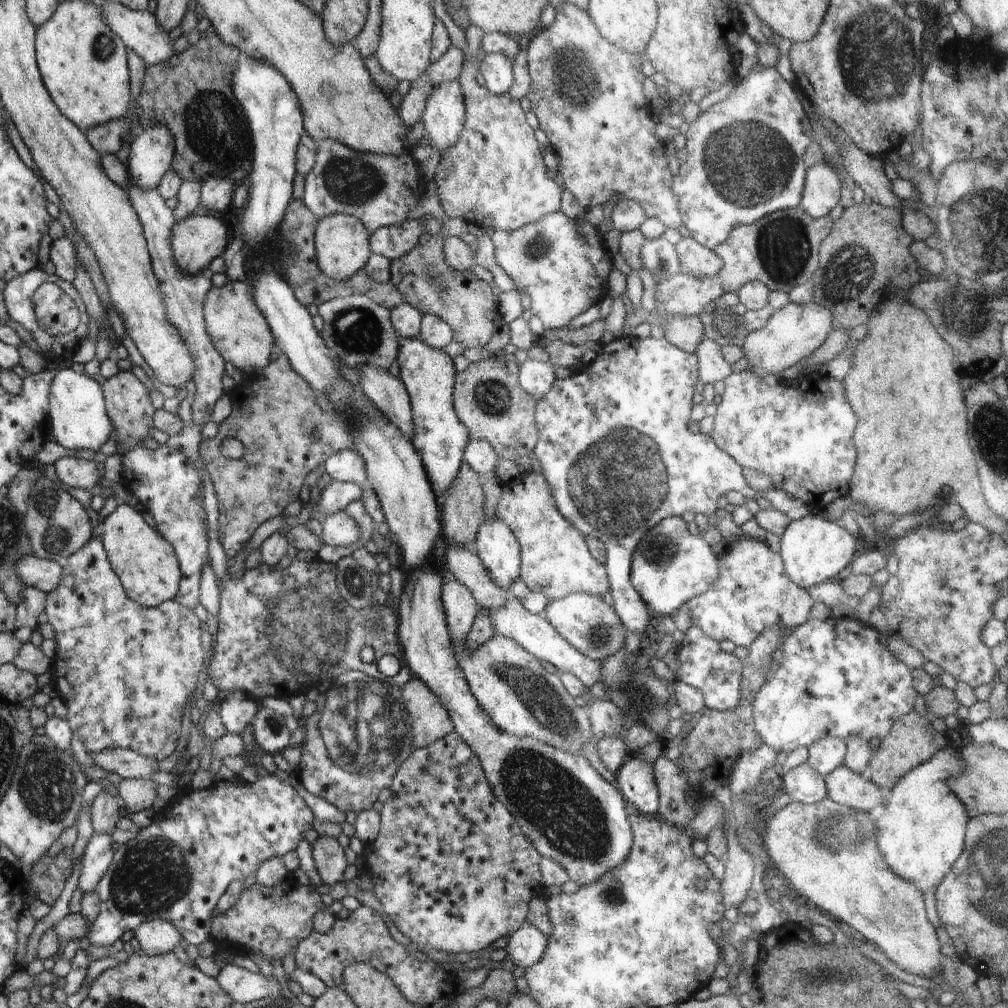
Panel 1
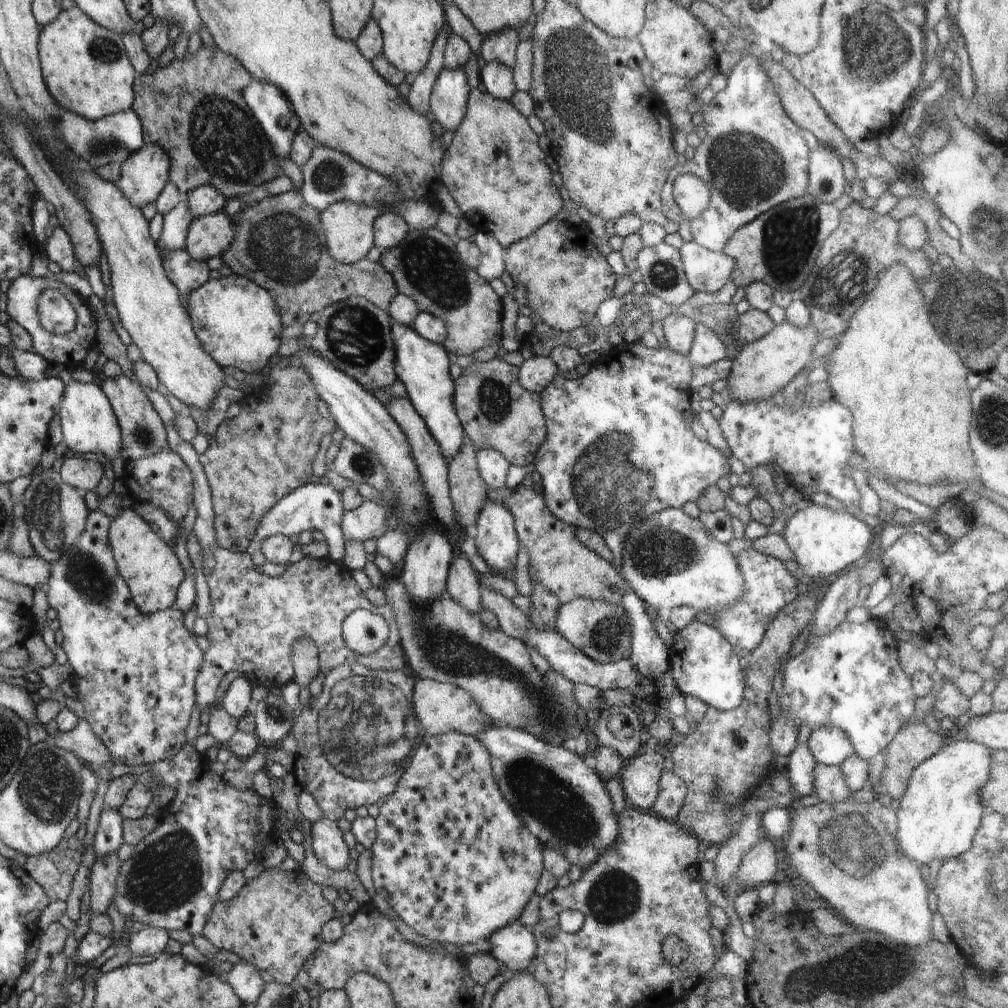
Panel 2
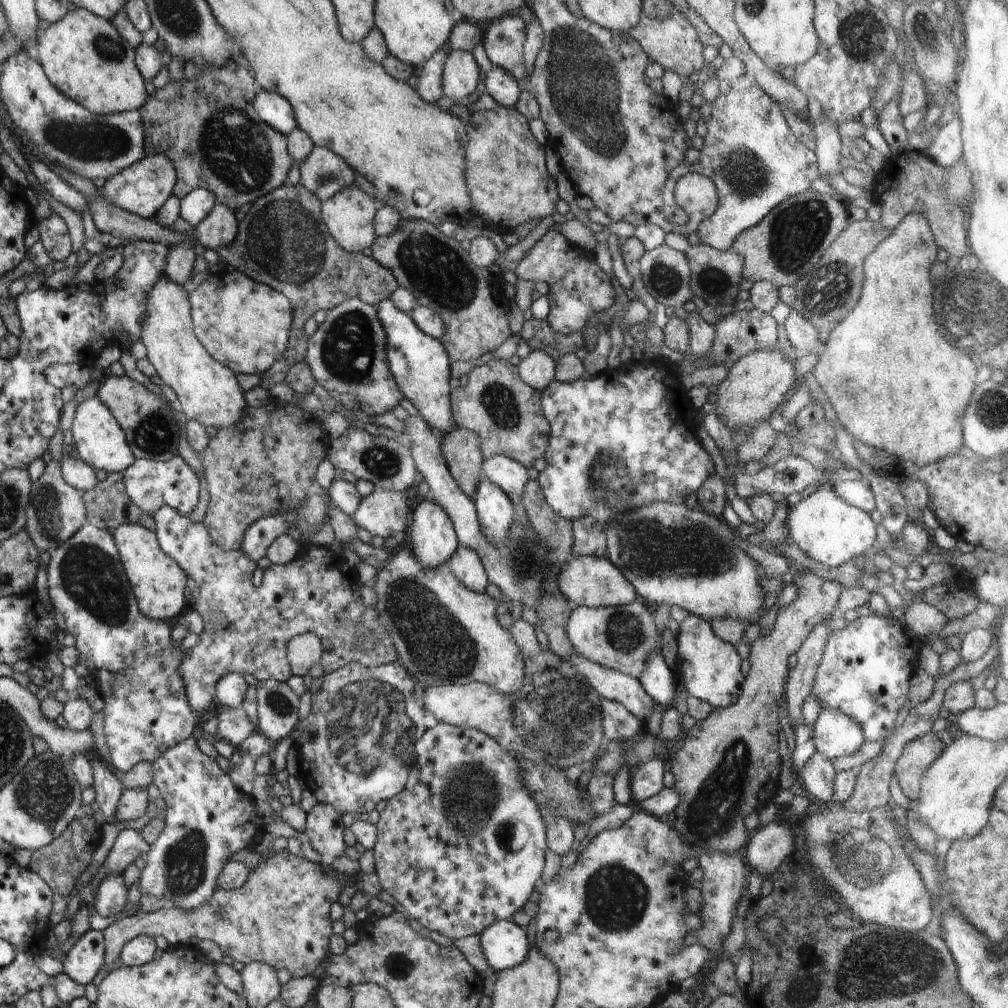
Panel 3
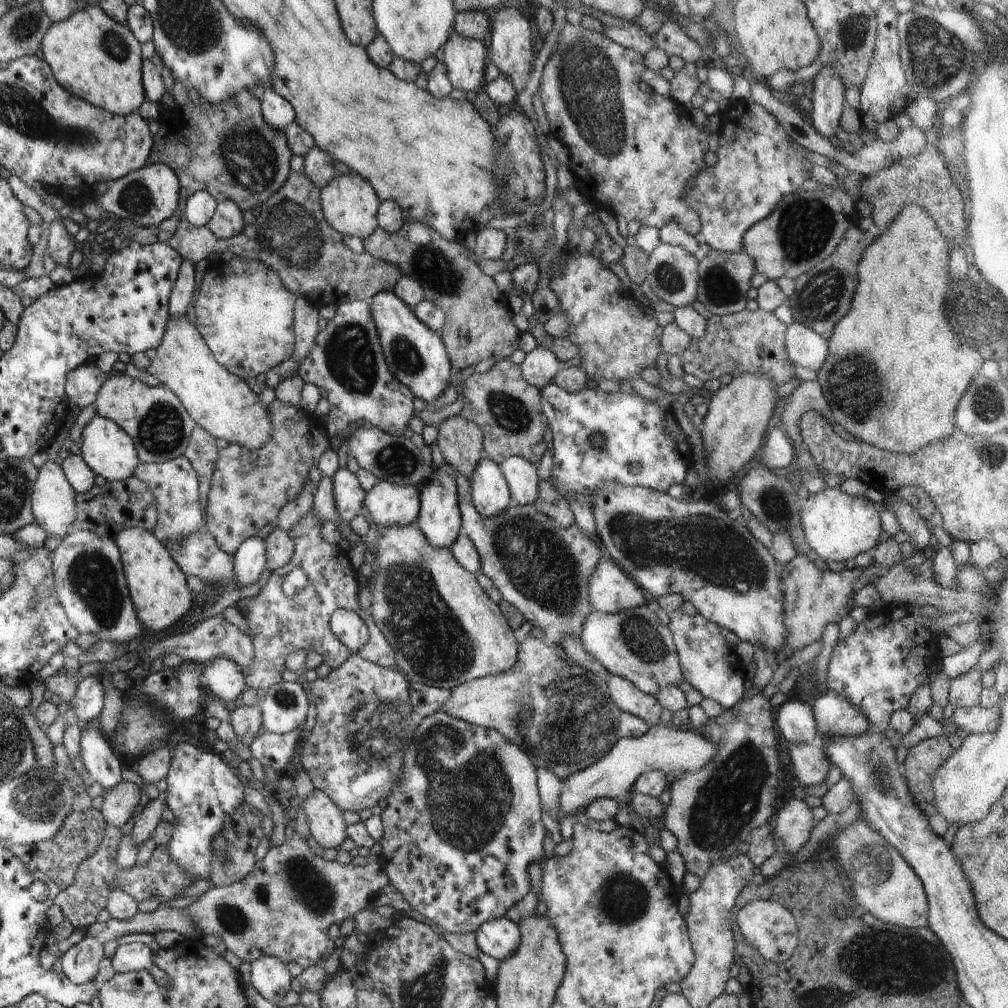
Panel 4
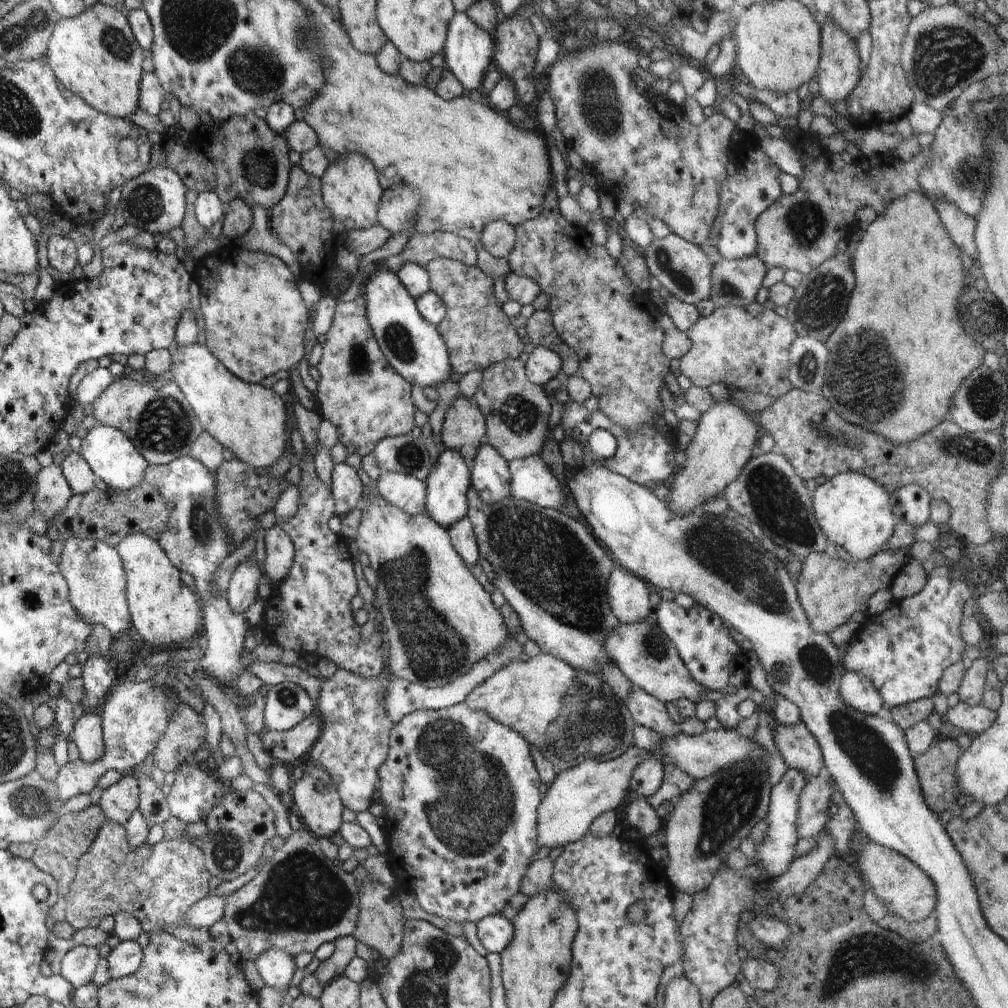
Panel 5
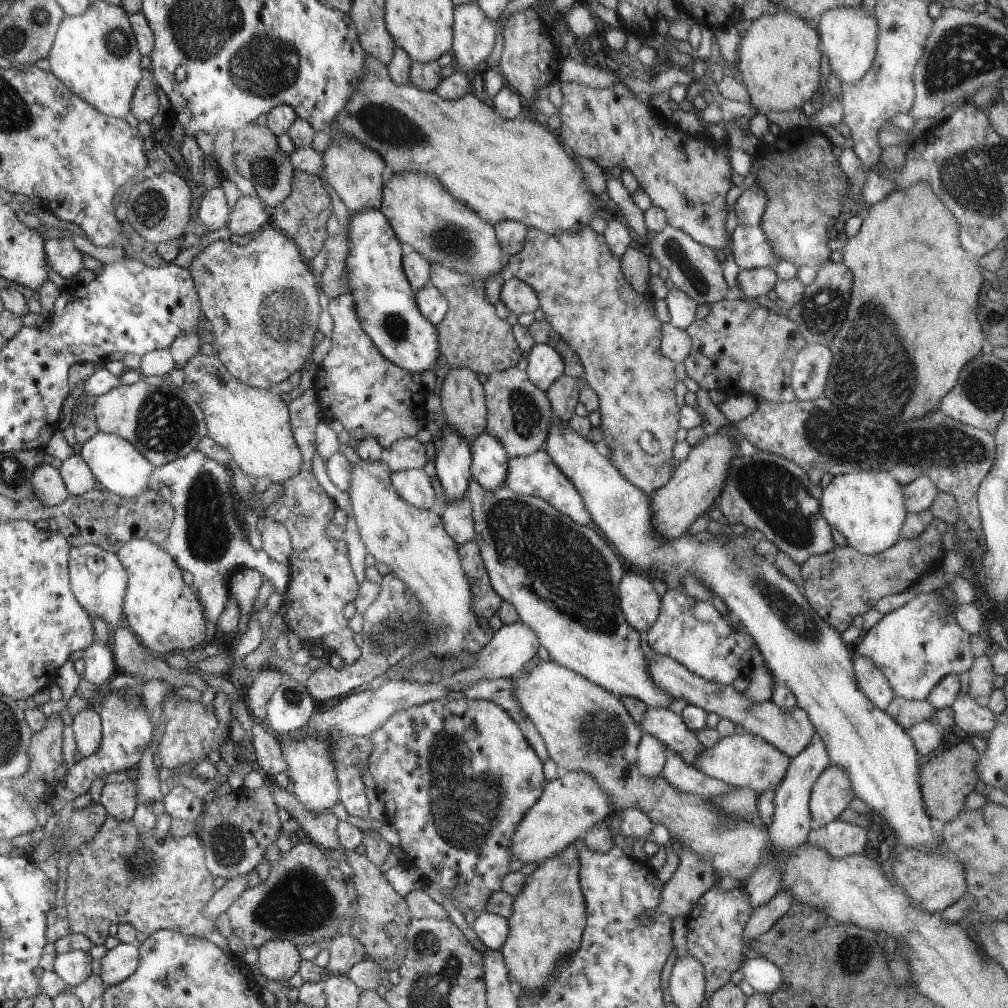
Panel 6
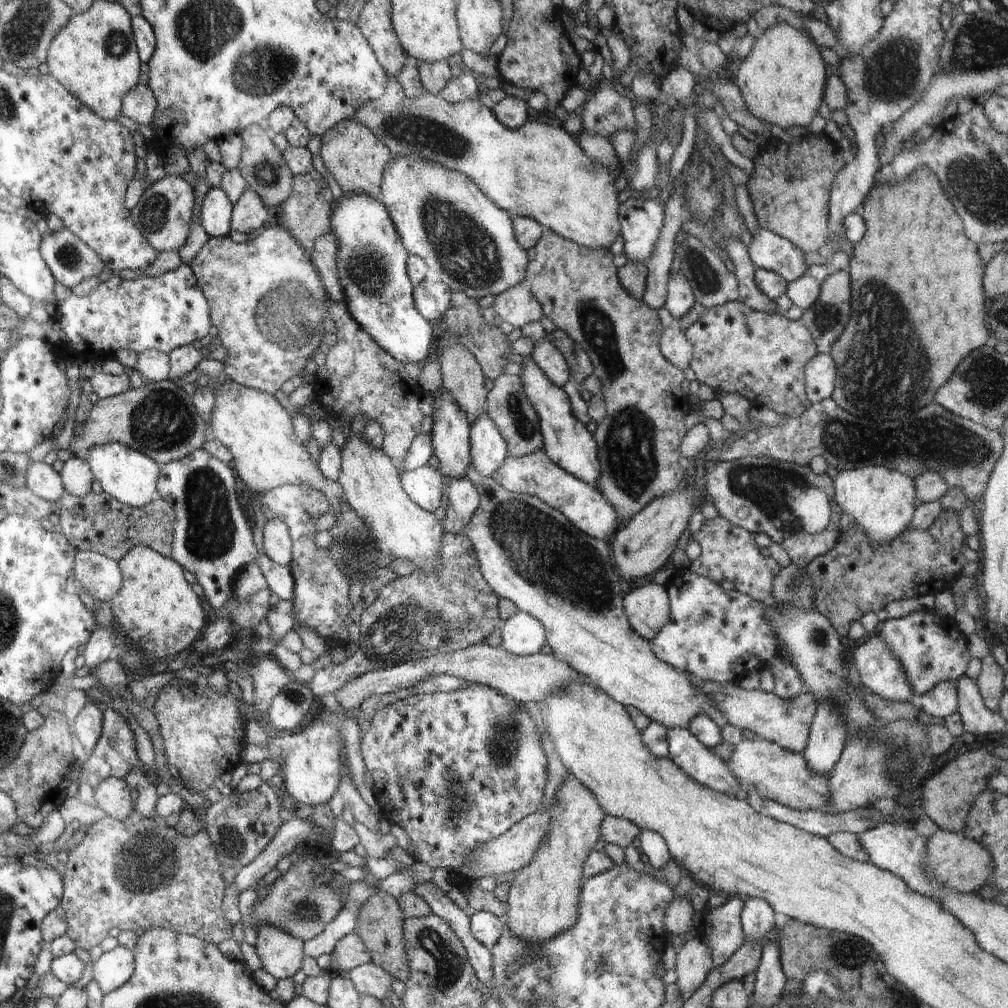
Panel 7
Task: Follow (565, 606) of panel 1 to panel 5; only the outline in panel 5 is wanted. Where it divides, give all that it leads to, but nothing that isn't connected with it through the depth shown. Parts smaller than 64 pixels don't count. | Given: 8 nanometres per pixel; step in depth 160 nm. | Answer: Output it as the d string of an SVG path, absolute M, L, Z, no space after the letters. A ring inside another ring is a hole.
M647 620L640 623L620 623L614 631L609 631L605 649L632 686L640 687L664 704L674 703L678 699L690 699L695 704L703 701L702 696L706 689L692 680L676 647L657 624L650 626Z

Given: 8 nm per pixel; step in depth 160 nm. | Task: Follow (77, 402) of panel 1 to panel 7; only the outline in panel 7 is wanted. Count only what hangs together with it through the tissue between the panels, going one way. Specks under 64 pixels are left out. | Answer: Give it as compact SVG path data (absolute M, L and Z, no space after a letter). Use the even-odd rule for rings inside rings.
M106 443L91 448L88 451L87 459L88 464L91 464L92 472L95 473L96 480L102 485L103 491L111 497L115 497L116 500L122 500L122 503L127 505L143 507L156 498L162 468L148 455L131 449L125 444Z

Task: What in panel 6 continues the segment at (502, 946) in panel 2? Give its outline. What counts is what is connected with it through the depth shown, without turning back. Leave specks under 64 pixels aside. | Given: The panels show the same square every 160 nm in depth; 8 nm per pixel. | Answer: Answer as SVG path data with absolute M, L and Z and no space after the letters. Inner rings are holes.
M480 912L469 926L484 948L492 951L499 951L508 938L509 919L492 913Z

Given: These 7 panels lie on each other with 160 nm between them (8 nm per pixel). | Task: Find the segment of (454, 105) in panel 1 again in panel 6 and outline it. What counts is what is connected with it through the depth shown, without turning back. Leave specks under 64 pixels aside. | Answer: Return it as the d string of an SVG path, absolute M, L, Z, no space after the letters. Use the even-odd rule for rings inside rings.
M477 2L455 5L451 54L457 69L466 72L487 62L497 38L495 22Z

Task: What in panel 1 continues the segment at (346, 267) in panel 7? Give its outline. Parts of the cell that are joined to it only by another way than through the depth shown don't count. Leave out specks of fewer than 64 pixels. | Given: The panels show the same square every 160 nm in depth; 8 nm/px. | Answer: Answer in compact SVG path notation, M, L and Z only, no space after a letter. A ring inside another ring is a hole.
M399 337L398 352L400 378L411 400L415 424L411 443L422 459L433 493L444 495L463 463L463 454L470 439L468 429L454 410L456 370L453 359L442 349L432 348L416 337Z

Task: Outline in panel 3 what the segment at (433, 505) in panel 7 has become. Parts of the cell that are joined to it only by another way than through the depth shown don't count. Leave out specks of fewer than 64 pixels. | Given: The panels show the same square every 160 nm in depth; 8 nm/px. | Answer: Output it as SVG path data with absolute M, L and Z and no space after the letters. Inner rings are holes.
M375 488L361 499L352 518L356 526L387 539L408 531L411 511L403 493Z

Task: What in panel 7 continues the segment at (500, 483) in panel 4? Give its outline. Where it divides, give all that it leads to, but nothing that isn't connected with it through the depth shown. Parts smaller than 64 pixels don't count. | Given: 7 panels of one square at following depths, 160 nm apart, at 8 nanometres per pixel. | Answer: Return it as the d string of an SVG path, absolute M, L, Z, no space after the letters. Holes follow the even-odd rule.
M485 412L477 416L469 433L471 464L482 476L490 477L509 455L506 441Z

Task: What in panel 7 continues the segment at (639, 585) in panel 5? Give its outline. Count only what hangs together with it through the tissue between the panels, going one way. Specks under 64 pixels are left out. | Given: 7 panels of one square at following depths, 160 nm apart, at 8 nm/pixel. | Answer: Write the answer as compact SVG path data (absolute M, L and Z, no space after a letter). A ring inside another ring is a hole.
M654 582L639 588L630 586L624 592L623 605L632 630L649 641L657 637L670 618L669 596L665 586Z

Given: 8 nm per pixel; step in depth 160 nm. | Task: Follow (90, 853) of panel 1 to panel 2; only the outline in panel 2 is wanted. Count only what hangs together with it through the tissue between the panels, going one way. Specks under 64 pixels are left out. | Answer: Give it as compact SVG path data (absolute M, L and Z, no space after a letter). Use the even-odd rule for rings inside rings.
M103 808L98 831L92 844L95 858L117 854L117 850L124 843L123 823L123 817L116 810Z

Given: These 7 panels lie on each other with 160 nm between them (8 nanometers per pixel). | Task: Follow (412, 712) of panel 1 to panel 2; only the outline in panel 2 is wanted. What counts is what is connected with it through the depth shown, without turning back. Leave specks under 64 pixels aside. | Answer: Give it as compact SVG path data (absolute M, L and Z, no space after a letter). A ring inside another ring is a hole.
M415 677L412 705L425 735L442 736L448 732L456 732L475 736L484 728L488 728L488 724L495 724L493 720L480 712L480 706L472 700L472 696L466 690L454 684L437 682L428 678Z

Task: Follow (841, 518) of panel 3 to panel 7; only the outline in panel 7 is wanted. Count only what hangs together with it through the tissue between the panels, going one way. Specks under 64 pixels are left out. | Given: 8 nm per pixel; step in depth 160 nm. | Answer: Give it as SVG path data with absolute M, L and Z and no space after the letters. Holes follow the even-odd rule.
M868 465L840 471L833 482L835 486L835 501L838 503L840 510L847 512L852 518L852 527L860 527L866 532L870 545L891 541L910 526L918 500L915 493L914 480L904 473L887 469L885 466Z

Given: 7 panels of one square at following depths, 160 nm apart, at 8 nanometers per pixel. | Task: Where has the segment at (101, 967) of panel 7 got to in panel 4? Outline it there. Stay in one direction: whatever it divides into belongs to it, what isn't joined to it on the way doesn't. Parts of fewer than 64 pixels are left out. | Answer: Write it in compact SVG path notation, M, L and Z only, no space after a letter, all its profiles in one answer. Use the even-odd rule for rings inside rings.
M143 942L118 945L111 962L116 973L141 971L153 965L153 952Z

